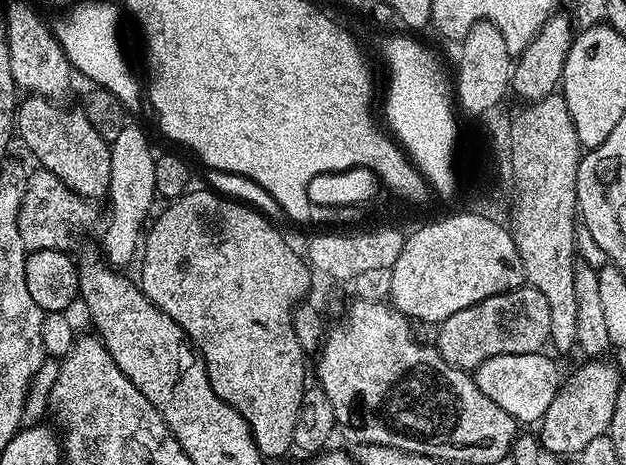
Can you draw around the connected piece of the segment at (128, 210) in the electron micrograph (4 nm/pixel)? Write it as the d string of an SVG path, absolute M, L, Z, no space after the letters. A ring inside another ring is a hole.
M126 124L123 132L115 136L111 144L113 163L111 164L111 184L107 195L109 202L109 227L105 230L105 250L103 257L114 268L125 268L129 261L136 259L143 242L146 229L147 208L153 198L158 197L155 188L155 150L149 147L149 138L133 124Z

